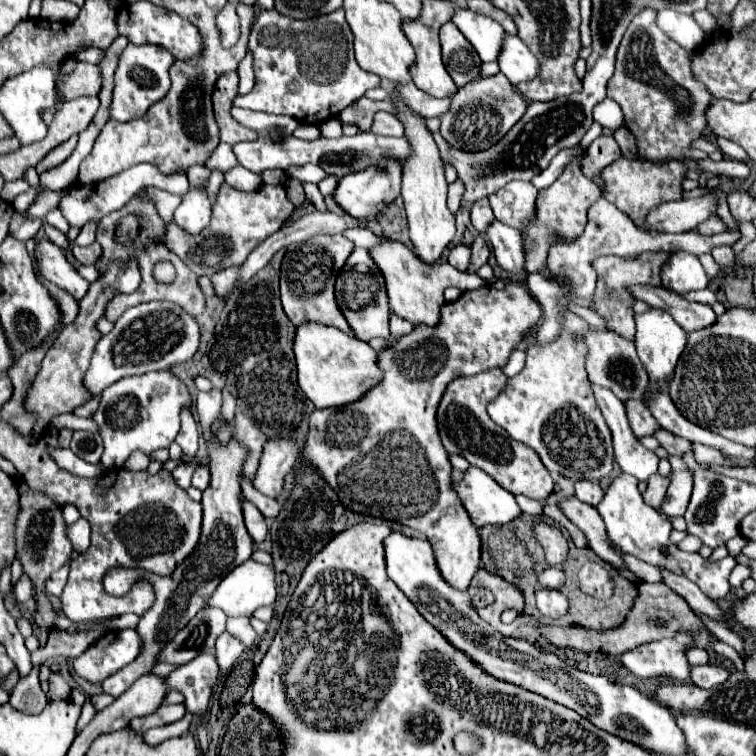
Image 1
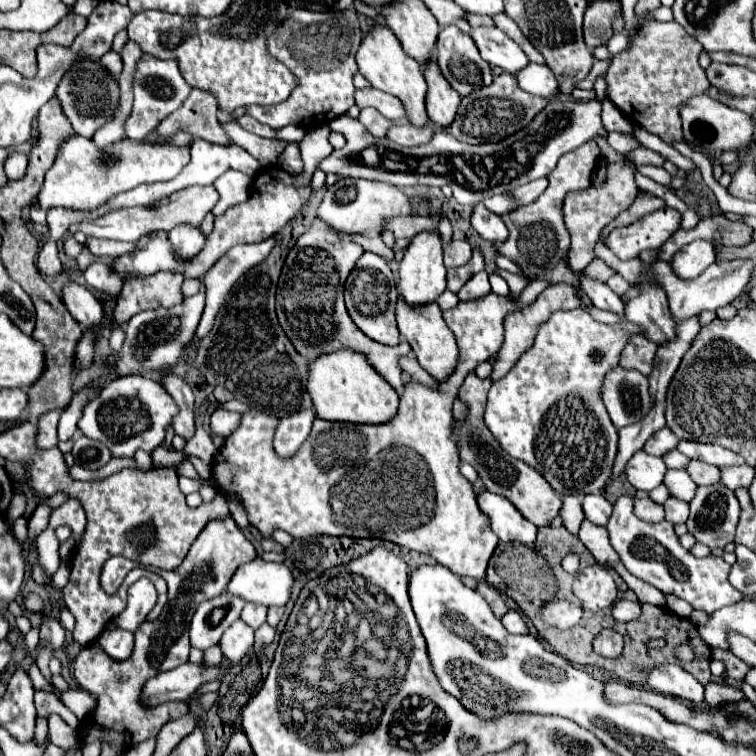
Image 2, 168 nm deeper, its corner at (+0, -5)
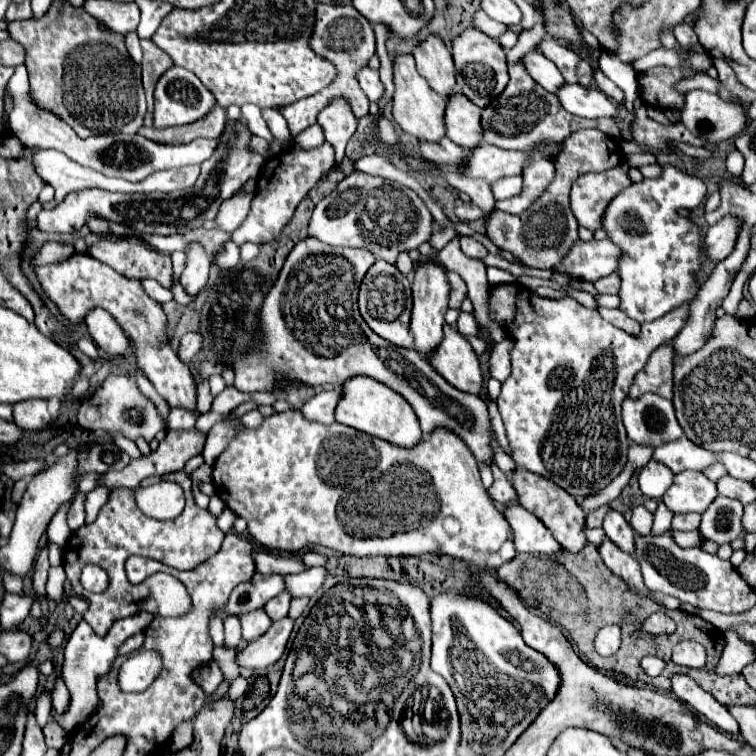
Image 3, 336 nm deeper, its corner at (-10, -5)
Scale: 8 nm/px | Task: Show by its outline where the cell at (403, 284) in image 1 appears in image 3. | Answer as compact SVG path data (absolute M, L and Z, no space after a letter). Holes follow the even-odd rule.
M444 323L440 345L426 359L452 387L464 393L480 393L482 371L472 345L458 333L456 327Z

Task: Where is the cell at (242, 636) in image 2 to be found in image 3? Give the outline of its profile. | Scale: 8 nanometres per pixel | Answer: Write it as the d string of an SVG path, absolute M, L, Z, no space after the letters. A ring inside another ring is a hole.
M258 609L256 613L248 613L246 617L240 617L242 623L242 639L244 641L254 641L260 635L266 633L266 629L272 625L270 617L264 613L264 609Z

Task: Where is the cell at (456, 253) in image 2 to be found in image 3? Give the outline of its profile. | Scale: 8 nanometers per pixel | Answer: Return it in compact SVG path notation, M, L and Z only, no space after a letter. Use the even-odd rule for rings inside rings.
M460 237L460 249L464 255L476 257L476 259L484 259L488 255L486 247L482 243L478 243L474 237Z

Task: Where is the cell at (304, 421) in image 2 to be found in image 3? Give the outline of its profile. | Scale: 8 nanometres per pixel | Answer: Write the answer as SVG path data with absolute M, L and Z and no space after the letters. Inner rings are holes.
M338 389L316 393L300 411L308 421L330 425L330 423L334 423L334 407L336 407L338 399L340 399Z

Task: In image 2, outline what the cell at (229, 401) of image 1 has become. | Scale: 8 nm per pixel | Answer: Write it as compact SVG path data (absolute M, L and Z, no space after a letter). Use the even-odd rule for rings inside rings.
M226 409L216 411L210 417L210 431L214 435L220 435L220 437L230 437L238 429L240 419L242 419L240 413L232 413L232 411L226 411Z

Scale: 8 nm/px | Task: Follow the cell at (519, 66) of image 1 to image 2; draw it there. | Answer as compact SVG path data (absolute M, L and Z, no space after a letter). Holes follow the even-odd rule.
M530 63L526 69L522 69L518 75L518 85L520 89L538 95L542 99L554 99L558 97L558 79L554 77L552 69L546 65L538 65L538 63Z

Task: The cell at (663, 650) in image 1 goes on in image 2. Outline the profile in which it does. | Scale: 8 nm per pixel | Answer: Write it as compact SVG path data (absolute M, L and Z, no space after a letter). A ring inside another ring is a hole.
M660 665L648 673L648 687L656 693L686 699L694 705L704 703L704 687L682 665Z

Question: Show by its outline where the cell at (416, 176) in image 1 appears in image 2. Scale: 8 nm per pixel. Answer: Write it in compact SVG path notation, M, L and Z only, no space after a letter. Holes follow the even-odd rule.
M420 233L412 239L410 247L404 253L404 259L400 261L400 277L398 277L398 289L410 307L428 305L438 299L438 295L446 289L446 269L442 263L442 241L438 233Z

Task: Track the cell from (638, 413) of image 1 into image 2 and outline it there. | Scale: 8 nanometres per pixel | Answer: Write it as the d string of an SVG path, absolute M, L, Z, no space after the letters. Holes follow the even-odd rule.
M664 427L664 429L660 429L658 433L654 433L654 437L648 439L644 451L650 453L650 455L662 457L662 455L666 455L668 451L676 449L676 445L678 445L678 437L674 437L674 433L670 433L670 429Z

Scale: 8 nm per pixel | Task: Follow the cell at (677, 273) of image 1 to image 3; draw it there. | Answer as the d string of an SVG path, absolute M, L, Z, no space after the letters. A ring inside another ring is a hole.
M724 217L720 223L708 229L704 237L704 251L708 261L720 263L732 253L738 237L738 227L740 223L734 217Z

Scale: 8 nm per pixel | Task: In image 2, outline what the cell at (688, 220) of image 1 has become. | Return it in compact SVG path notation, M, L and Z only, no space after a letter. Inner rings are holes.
M664 207L644 215L632 225L612 229L606 247L622 261L638 257L644 249L658 249L680 229L680 213Z

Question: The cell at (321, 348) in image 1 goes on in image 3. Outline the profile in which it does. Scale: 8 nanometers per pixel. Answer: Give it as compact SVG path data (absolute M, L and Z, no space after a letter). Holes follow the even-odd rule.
M356 375L342 383L340 401L336 405L336 421L368 435L386 439L400 447L412 447L416 445L416 441L422 439L422 429L410 403L400 393L392 391L388 385L366 375Z

